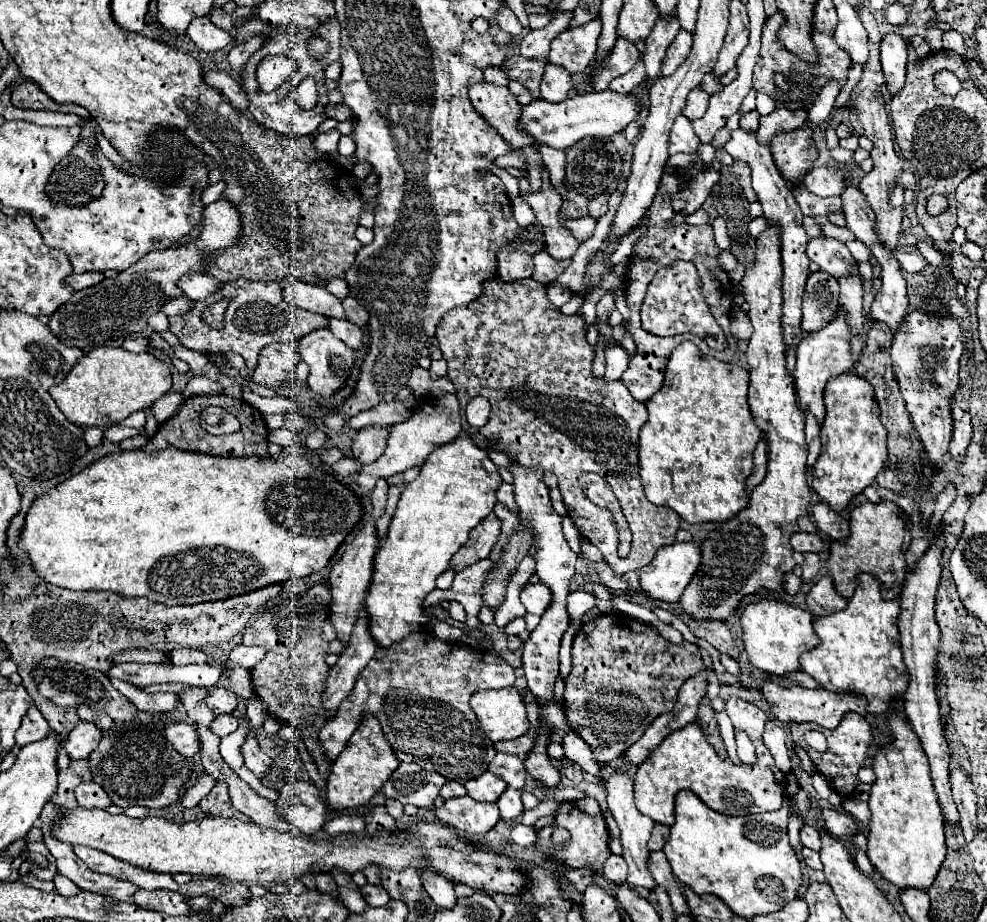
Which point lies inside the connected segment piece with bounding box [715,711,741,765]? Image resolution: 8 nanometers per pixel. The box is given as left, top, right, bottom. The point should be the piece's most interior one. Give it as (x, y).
(726, 728)

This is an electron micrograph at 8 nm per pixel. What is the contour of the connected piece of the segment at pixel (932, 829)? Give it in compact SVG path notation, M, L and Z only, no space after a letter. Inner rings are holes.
M892 711L888 715L888 731L892 741L878 745L872 757L876 781L872 783L868 799L872 819L866 855L882 877L894 883L898 889L928 889L946 857L944 817L932 787L926 753L920 745L920 739L916 739L910 721L898 711Z

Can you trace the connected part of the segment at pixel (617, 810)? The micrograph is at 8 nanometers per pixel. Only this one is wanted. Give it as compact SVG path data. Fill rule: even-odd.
M614 771L614 773L606 779L604 787L606 787L606 793L608 793L608 809L610 809L610 813L614 815L616 823L618 823L618 827L620 827L620 831L622 831L622 835L620 835L622 847L624 847L622 857L624 857L626 863L628 863L628 883L630 883L630 885L638 885L638 887L652 889L652 887L656 885L656 881L652 879L650 871L646 869L646 857L648 857L648 847L646 847L646 843L648 843L648 839L650 839L650 831L652 831L654 821L652 821L650 817L642 815L642 813L636 809L634 797L632 797L632 779L628 777L628 773Z

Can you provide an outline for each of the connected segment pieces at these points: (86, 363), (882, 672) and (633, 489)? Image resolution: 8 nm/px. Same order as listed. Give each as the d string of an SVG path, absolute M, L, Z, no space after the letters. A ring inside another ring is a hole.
M98 347L76 361L68 377L50 387L50 395L68 421L80 427L108 427L130 413L152 405L172 387L170 367L150 353L130 353L126 349Z
M857 575L858 586L848 607L826 617L814 619L814 631L820 643L808 653L800 655L802 671L822 685L825 678L834 685L836 691L850 691L858 695L876 695L884 701L890 701L896 695L902 695L908 685L908 673L902 661L900 651L900 633L898 633L898 603L884 601L880 597L880 585L872 575Z
M496 275L484 281L482 295L478 299L452 309L440 319L436 337L440 341L440 351L448 363L448 379L456 387L460 407L466 407L468 401L476 395L488 399L492 405L490 421L484 427L476 429L468 425L464 417L462 429L468 431L472 441L484 451L488 451L488 447L494 447L516 459L516 463L522 467L542 473L554 473L558 477L558 489L562 493L568 517L572 517L580 535L602 551L606 563L618 575L642 569L652 561L662 545L670 545L676 541L680 515L676 515L676 511L672 511L670 507L658 507L650 503L640 481L638 433L648 419L646 405L634 399L622 381L606 381L604 377L592 375L592 361L596 351L586 341L586 323L582 315L564 315L562 311L550 307L544 285L530 277L506 283ZM582 471L594 471L608 479L608 483L612 485L612 491L618 497L632 531L632 551L626 559L618 557L616 553L618 529L614 515L608 509L594 505L580 489L578 475Z

